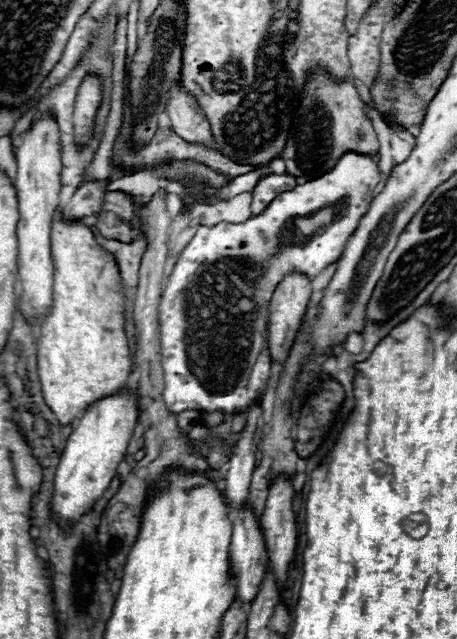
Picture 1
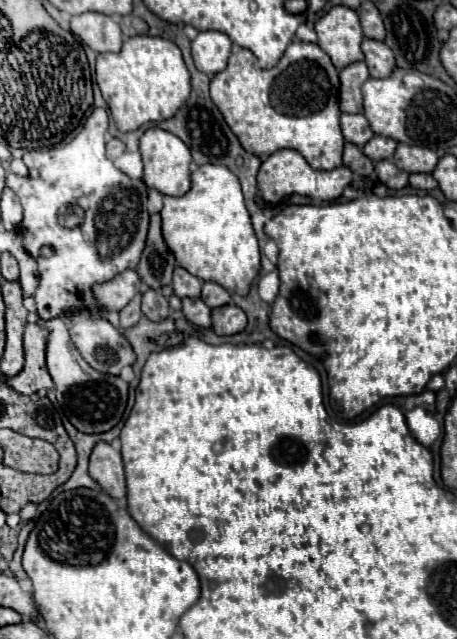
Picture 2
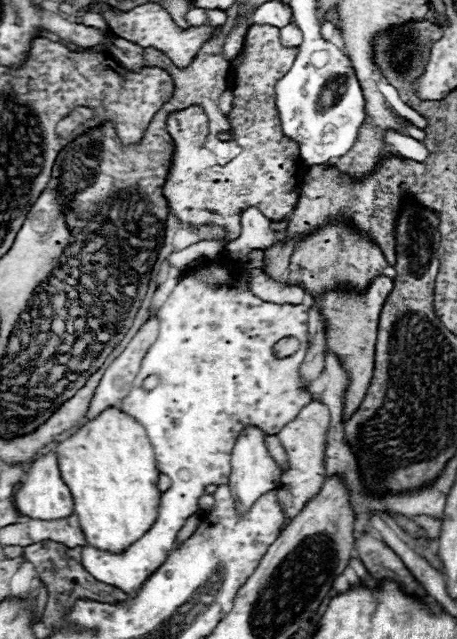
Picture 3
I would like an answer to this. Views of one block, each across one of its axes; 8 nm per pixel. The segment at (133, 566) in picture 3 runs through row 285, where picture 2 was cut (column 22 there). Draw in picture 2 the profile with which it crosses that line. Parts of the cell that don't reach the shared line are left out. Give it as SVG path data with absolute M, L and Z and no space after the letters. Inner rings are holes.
M96 108L90 118L85 120L83 128L77 128L68 134L60 144L56 146L38 148L36 150L28 150L23 156L23 161L28 168L38 168L40 170L40 176L34 180L30 176L16 176L16 174L8 174L6 178L6 184L20 196L20 202L22 202L22 208L24 208L24 220L20 224L20 236L24 240L24 248L26 252L30 252L30 256L34 256L34 260L38 262L38 272L40 272L40 282L38 282L38 288L34 292L34 298L36 298L36 308L38 308L38 314L42 320L52 320L52 318L64 318L64 314L68 312L80 312L80 310L88 310L92 314L98 314L102 310L98 310L98 302L94 302L94 294L92 294L92 286L96 286L98 282L108 282L110 278L114 278L116 274L120 274L122 270L126 268L136 268L138 264L138 258L144 250L144 242L146 242L146 232L148 232L148 208L146 208L146 184L142 180L134 180L134 178L128 178L124 172L120 172L108 158L106 158L106 152L104 152L104 136L106 136L106 130L108 130L108 114L104 108ZM44 246L50 246L54 248L54 254L52 256L42 256L40 250Z

